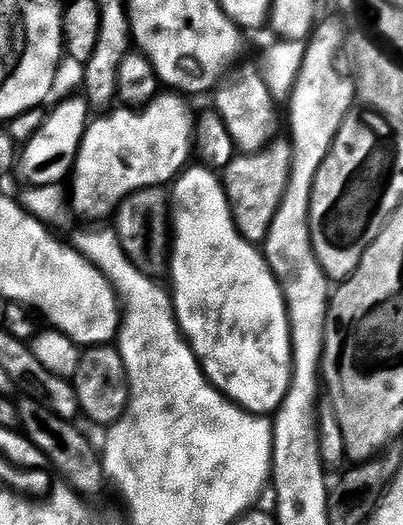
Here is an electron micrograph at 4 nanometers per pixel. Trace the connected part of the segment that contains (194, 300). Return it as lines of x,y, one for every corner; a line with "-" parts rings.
189,166
177,177
171,188
171,232
175,239
171,244
171,276
173,272
173,311
177,313
177,324
186,340
193,347
197,361
210,382
215,385
229,400
254,414
273,414
281,407
283,398
289,389
289,379
293,377
293,344
289,340
289,315
285,309
285,299
269,264
265,261
262,249
255,244
249,244
241,237
237,223
233,220
233,210
225,193
225,185
219,179
216,171
205,166
193,168

